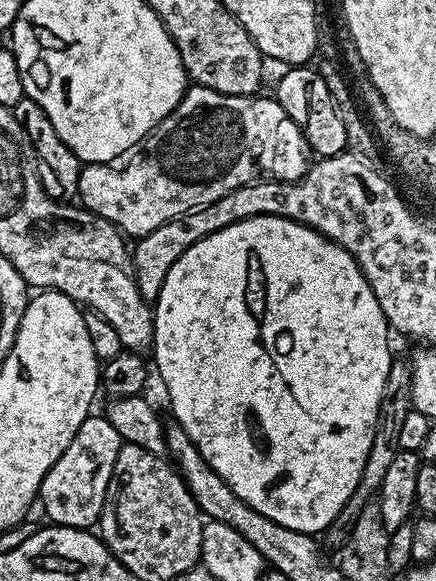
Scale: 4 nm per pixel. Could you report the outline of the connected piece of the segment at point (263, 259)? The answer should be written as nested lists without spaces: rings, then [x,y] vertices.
[[[272,215],[244,219],[240,223],[232,223],[232,227],[224,227],[192,243],[192,247],[188,247],[188,251],[184,251],[184,255],[180,255],[180,259],[172,263],[172,271],[168,271],[164,287],[160,287],[160,295],[153,302],[152,308],[153,368],[154,365],[158,368],[158,377],[170,396],[173,420],[188,435],[188,439],[192,439],[213,473],[220,475],[220,479],[224,479],[224,483],[228,483],[228,487],[232,487],[232,491],[241,501],[248,503],[248,507],[260,511],[260,515],[292,531],[318,535],[321,529],[322,532],[329,530],[336,515],[340,515],[344,503],[348,503],[352,491],[356,491],[356,483],[360,483],[368,451],[372,451],[380,399],[384,395],[392,360],[392,333],[386,316],[384,311],[380,311],[380,303],[353,255],[312,227],[301,225],[292,219]]]

